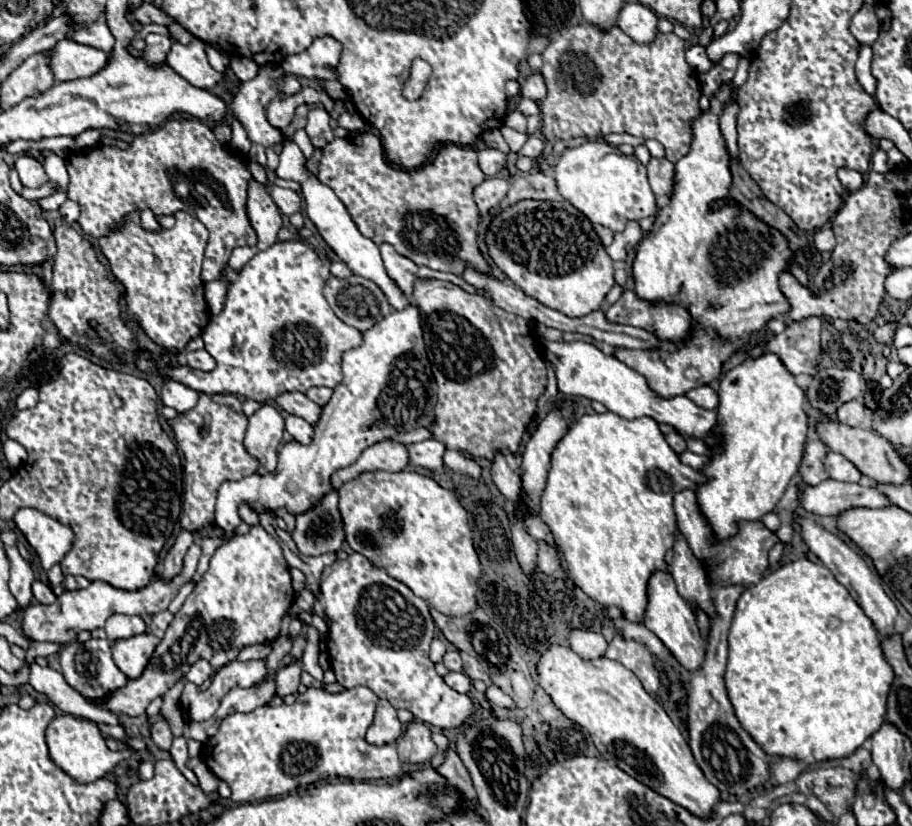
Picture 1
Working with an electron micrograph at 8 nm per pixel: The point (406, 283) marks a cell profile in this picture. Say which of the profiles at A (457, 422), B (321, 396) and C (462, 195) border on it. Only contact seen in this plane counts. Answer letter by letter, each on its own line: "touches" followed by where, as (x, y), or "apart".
A: touches (412, 288)
B: apart
C: touches (399, 252)

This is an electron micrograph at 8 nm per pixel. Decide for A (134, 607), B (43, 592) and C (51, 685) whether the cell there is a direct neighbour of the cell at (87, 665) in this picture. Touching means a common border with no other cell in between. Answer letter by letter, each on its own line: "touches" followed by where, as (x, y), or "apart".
A: touches (69, 642)
B: apart
C: touches (72, 687)

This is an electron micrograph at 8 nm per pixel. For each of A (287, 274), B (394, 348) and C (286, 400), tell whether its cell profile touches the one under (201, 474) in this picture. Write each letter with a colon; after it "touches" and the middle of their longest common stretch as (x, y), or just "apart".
A: touches (221, 393)
B: touches (220, 485)
C: apart

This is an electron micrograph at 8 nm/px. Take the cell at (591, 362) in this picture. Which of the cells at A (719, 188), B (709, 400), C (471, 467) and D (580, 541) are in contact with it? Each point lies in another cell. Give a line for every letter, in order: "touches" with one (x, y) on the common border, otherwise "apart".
A: touches (646, 379)
B: touches (697, 404)
C: apart
D: touches (633, 418)

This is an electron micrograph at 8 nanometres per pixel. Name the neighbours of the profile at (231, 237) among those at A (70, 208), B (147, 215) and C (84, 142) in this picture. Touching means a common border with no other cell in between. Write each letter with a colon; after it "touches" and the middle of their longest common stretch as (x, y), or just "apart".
A: touches (79, 208)
B: touches (150, 210)
C: touches (86, 150)

